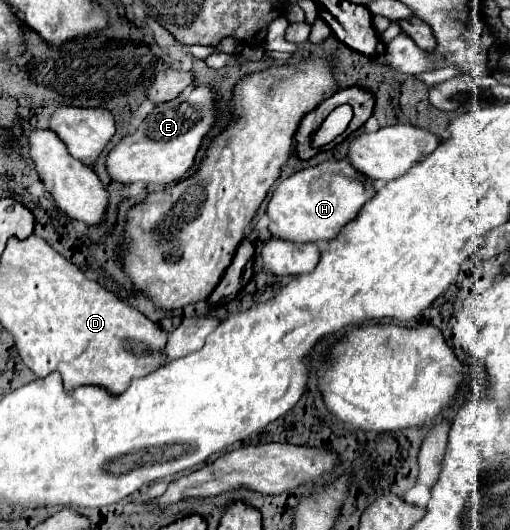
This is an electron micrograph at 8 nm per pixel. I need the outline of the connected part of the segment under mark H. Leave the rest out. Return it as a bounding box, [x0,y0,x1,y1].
[267,160,373,242]

